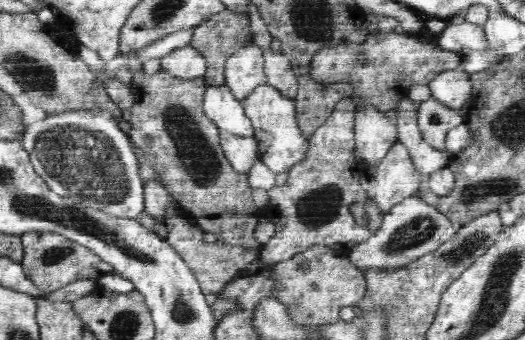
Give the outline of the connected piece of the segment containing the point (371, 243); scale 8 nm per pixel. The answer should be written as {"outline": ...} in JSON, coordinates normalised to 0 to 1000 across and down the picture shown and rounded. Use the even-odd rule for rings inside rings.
{"outline":[[[792,574],[771,582],[730,632],[726,665],[699,706],[667,726],[663,762],[688,800],[764,794],[800,753],[832,735],[870,682],[855,638]]]}

